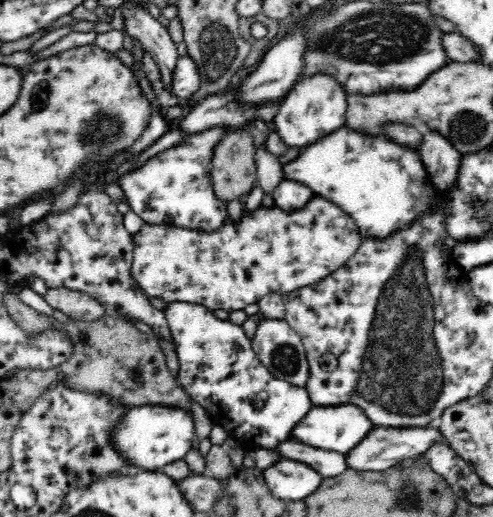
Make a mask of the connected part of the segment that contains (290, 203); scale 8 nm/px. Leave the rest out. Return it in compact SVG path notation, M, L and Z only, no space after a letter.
M288 179L279 183L271 194L274 200L274 207L286 214L302 210L308 205L308 201L316 196L316 193L306 184Z

